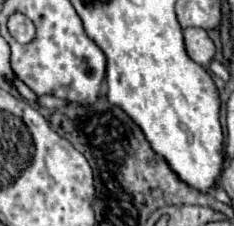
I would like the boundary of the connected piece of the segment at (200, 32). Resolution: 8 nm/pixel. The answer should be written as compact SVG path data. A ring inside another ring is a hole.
M198 27L184 29L184 45L186 45L188 57L200 63L202 67L206 67L214 57L214 43L210 41L204 29L198 29Z

